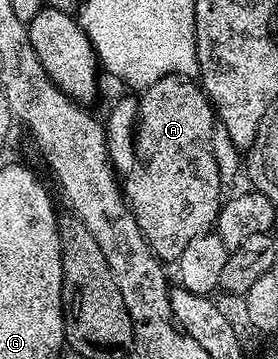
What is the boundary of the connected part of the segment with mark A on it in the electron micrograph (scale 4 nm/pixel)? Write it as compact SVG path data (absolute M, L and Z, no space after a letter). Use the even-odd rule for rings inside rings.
M183 75L162 77L162 81L154 81L154 85L143 88L141 95L144 96L138 99L140 119L136 123L136 160L134 169L123 176L122 194L157 259L175 261L194 237L207 235L213 230L216 215L220 212L222 180L212 144L212 133L218 126L218 119L204 88Z

